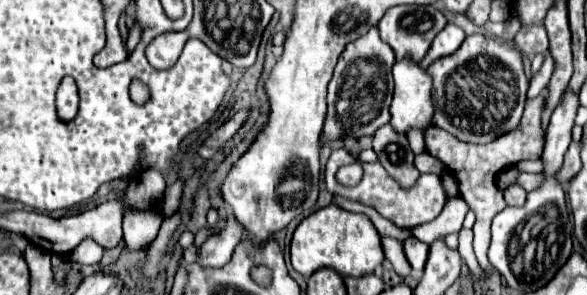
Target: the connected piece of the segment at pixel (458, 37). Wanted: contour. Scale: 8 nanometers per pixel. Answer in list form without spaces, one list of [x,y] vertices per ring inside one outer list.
[[[448,23],[448,25],[440,31],[440,35],[436,35],[436,39],[434,39],[434,43],[432,43],[432,47],[430,47],[430,51],[428,51],[428,55],[424,57],[419,65],[423,69],[427,69],[438,57],[444,57],[444,55],[454,53],[454,51],[462,45],[464,37],[466,37],[466,35],[464,35],[464,31],[462,31],[460,27]]]

